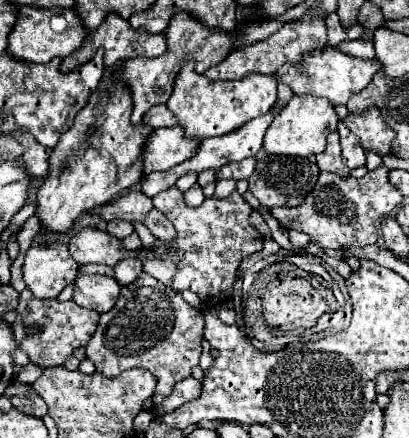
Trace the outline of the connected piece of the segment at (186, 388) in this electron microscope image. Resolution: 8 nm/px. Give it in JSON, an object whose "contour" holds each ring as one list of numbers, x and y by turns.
{"contour":[[188,377,188,379,180,381,180,385,176,385,176,389,172,391,172,395,166,397,166,399,162,401,162,405,154,407,152,413,154,413,154,415,170,413,170,411,178,409,180,405,198,399,200,393,202,393,202,381,198,381,198,379,194,379,194,377]]}

